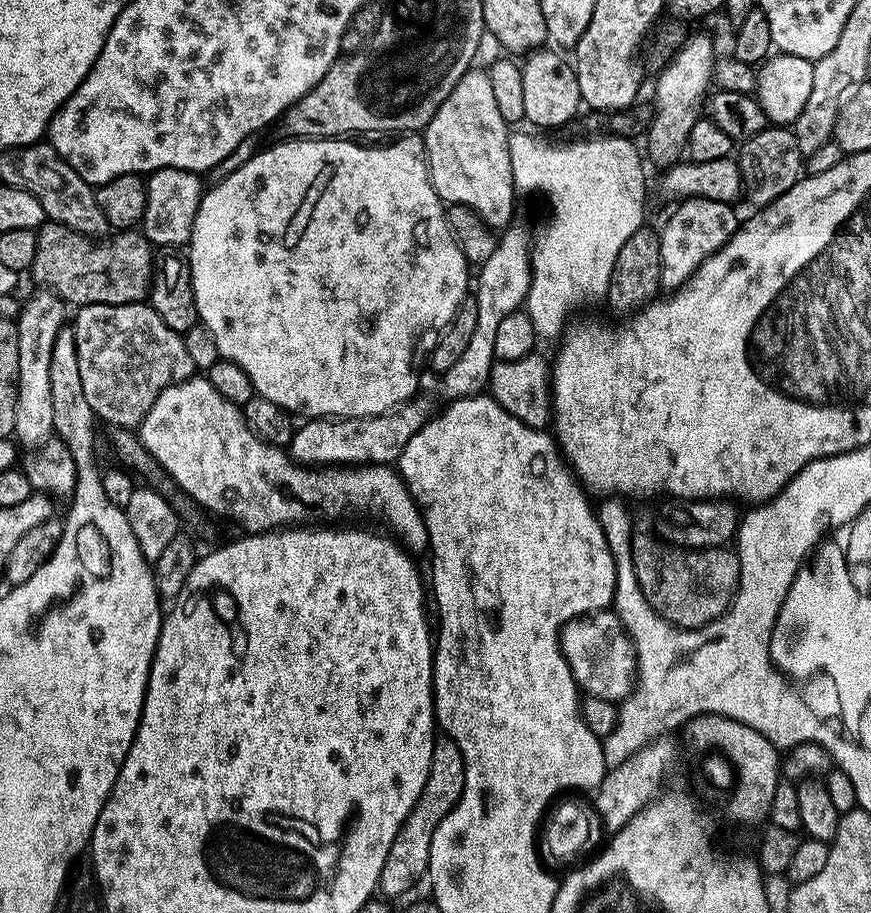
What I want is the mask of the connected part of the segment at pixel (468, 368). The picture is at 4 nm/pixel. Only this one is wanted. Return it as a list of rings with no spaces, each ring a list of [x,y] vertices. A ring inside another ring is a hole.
[[[509,226],[499,233],[496,249],[484,264],[479,265],[480,277],[474,280],[474,299],[478,306],[478,326],[474,326],[474,334],[466,346],[462,358],[450,366],[439,377],[440,388],[448,398],[461,396],[479,396],[487,389],[490,370],[496,360],[494,354],[494,337],[498,334],[498,325],[506,318],[506,314],[521,311],[528,299],[528,290],[532,281],[532,265],[530,263],[530,232],[524,228]]]

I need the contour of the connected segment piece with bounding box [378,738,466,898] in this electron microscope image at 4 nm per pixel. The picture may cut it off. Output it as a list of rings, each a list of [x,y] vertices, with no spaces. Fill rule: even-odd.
[[[437,739],[434,746],[434,758],[430,758],[430,774],[426,778],[426,786],[406,822],[398,830],[394,842],[390,846],[390,854],[386,854],[386,864],[382,866],[382,874],[378,885],[379,891],[385,897],[400,896],[412,888],[416,879],[423,877],[428,871],[430,858],[430,838],[434,830],[438,830],[438,822],[450,814],[450,810],[460,801],[464,789],[466,774],[464,773],[464,759],[462,750],[453,740]]]

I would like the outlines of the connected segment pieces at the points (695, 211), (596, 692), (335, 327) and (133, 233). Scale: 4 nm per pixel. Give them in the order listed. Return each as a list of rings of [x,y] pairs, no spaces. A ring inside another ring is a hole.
[[[689,196],[677,203],[668,216],[664,229],[659,229],[660,238],[660,287],[675,290],[685,284],[726,242],[734,235],[738,227],[735,207],[710,198]]]
[[[601,610],[575,616],[560,631],[560,649],[581,693],[622,702],[636,683],[636,651],[615,611]]]
[[[404,134],[393,144],[384,144],[381,148],[367,148],[364,144],[355,144],[352,138],[284,138],[281,144],[272,144],[268,149],[257,151],[238,170],[234,170],[225,180],[216,180],[213,188],[209,187],[198,206],[198,214],[194,218],[194,230],[192,239],[186,245],[186,259],[188,269],[192,275],[194,286],[194,302],[196,303],[196,315],[199,323],[212,335],[214,346],[217,347],[219,355],[225,360],[234,362],[246,370],[246,374],[252,383],[252,390],[255,395],[266,398],[278,406],[282,406],[288,412],[299,414],[304,418],[343,418],[346,416],[377,416],[383,412],[391,412],[399,404],[407,404],[409,400],[417,395],[416,387],[420,384],[420,376],[416,373],[416,339],[423,334],[427,328],[443,330],[454,318],[458,306],[465,300],[470,292],[470,276],[468,271],[470,265],[462,254],[458,242],[452,236],[448,225],[448,214],[446,205],[439,194],[434,190],[428,173],[428,158],[424,154],[424,142],[419,135]]]
[[[45,222],[40,225],[36,232],[36,249],[34,250],[34,258],[32,259],[32,267],[30,269],[30,276],[37,280],[41,289],[53,292],[54,295],[59,296],[64,301],[65,305],[72,306],[72,304],[81,304],[87,306],[90,304],[139,304],[147,301],[148,291],[152,289],[152,269],[154,267],[154,246],[146,237],[143,231],[140,230],[120,230],[111,238],[101,239],[99,242],[93,242],[89,237],[82,235],[80,232],[70,230],[64,224],[53,224]]]

